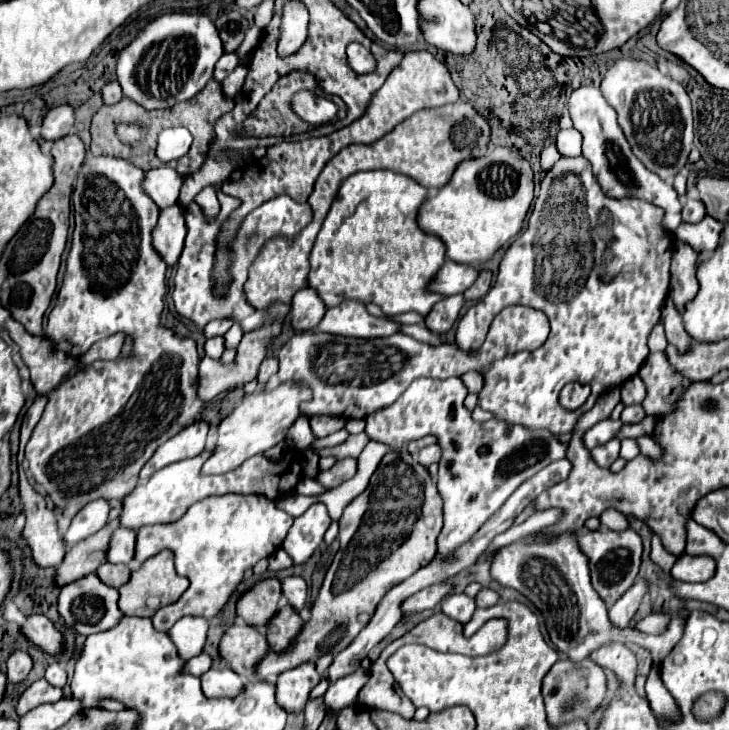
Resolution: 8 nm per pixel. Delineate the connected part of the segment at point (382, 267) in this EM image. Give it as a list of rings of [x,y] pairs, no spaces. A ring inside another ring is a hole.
[[[385,169],[353,173],[341,183],[337,199],[331,203],[309,255],[311,271],[307,285],[331,307],[317,325],[319,331],[365,339],[387,337],[397,333],[399,325],[369,315],[365,303],[379,305],[385,315],[405,311],[427,315],[431,307],[443,299],[441,295],[425,291],[445,261],[445,245],[441,239],[423,233],[415,223],[417,209],[425,197],[427,189],[423,185],[407,175]]]

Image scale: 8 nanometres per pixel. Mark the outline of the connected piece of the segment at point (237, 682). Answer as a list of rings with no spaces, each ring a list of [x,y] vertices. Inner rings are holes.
[[[211,667],[207,673],[201,675],[201,687],[207,697],[233,697],[241,693],[243,683],[231,669]]]

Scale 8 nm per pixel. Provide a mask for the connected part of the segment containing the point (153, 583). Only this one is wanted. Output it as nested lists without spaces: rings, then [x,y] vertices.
[[[165,549],[159,551],[157,555],[149,557],[139,569],[135,569],[131,573],[131,579],[127,581],[127,585],[123,585],[119,589],[121,599],[119,599],[119,607],[125,615],[135,615],[135,617],[153,617],[155,611],[159,611],[165,605],[171,605],[177,601],[177,597],[181,597],[181,593],[189,587],[189,581],[185,577],[179,577],[175,573],[173,567],[173,551]]]

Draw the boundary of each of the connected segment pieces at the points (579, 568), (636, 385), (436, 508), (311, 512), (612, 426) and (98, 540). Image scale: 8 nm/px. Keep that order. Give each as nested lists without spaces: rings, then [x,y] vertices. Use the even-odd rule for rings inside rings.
[[[565,533],[553,541],[541,541],[539,537],[525,537],[509,547],[503,547],[491,561],[491,575],[505,587],[513,587],[523,593],[545,617],[551,643],[563,651],[571,661],[589,657],[593,649],[609,641],[635,643],[649,649],[653,663],[661,663],[669,651],[679,643],[685,627],[685,617],[673,615],[665,631],[659,635],[645,635],[635,629],[613,629],[607,617],[607,605],[599,599],[589,581],[587,557],[579,551],[577,537]]]
[[[637,375],[633,379],[629,379],[629,383],[621,385],[621,403],[625,407],[641,403],[643,395],[645,395],[645,387],[643,387],[643,381],[637,379]]]
[[[401,449],[401,451],[389,451],[379,465],[379,471],[375,473],[369,489],[361,493],[353,503],[347,505],[339,519],[339,541],[341,547],[335,553],[335,559],[323,579],[321,591],[317,599],[311,605],[311,619],[303,625],[301,635],[297,635],[297,643],[285,651],[285,655],[277,655],[269,651],[261,663],[257,663],[257,673],[261,677],[269,675],[281,675],[283,671],[289,671],[309,659],[317,659],[325,653],[339,653],[343,651],[369,623],[369,619],[375,613],[377,603],[381,597],[397,583],[413,575],[417,569],[425,567],[435,555],[437,555],[437,537],[443,527],[443,501],[437,493],[437,487],[433,485],[429,473],[425,467],[419,467],[415,457]]]
[[[323,503],[311,505],[301,517],[295,519],[283,543],[283,549],[289,553],[293,563],[305,563],[315,553],[315,549],[323,543],[329,523],[331,517]]]
[[[605,419],[605,421],[599,421],[597,425],[593,425],[585,435],[583,435],[583,445],[585,449],[593,449],[609,439],[613,439],[613,435],[619,431],[621,427],[621,421],[611,421],[611,419]]]
[[[119,519],[111,521],[99,533],[95,533],[89,539],[71,547],[67,551],[63,563],[57,567],[57,577],[55,577],[57,585],[61,587],[65,583],[71,583],[73,579],[81,579],[89,573],[95,573],[99,565],[107,563],[105,555],[107,555],[107,549],[109,549],[109,539],[111,539],[111,535],[117,527],[119,527]]]

